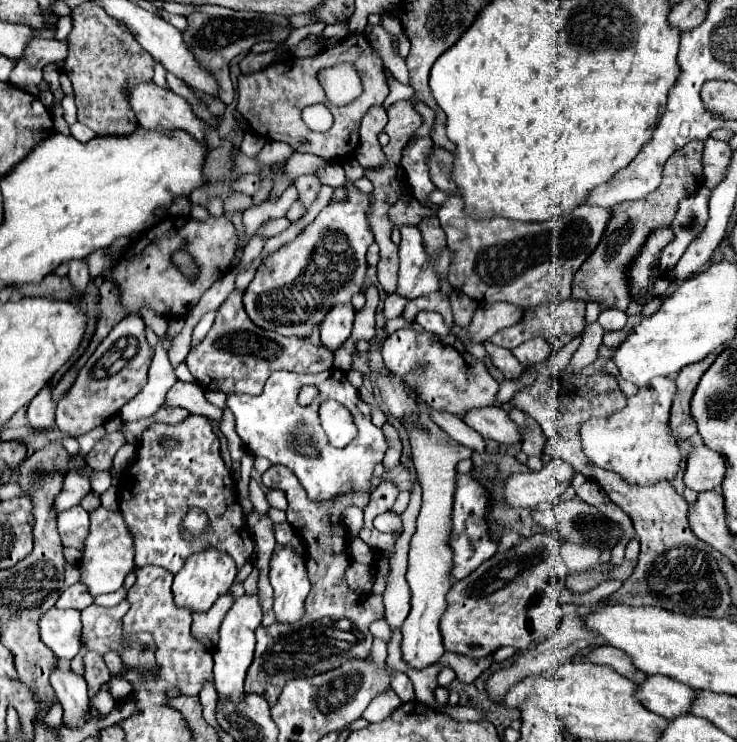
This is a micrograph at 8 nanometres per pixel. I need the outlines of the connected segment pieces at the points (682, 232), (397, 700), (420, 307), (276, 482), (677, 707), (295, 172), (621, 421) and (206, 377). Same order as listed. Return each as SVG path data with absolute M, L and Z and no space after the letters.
M703 185L695 195L683 199L679 203L677 215L671 223L675 237L669 245L665 245L661 249L661 257L659 257L659 263L657 263L657 271L659 271L661 277L665 277L667 271L671 271L675 267L679 257L691 245L691 241L695 241L701 235L701 231L705 229L705 223L709 219L709 215L707 215L709 195L711 195L709 187Z
M389 685L385 691L381 691L381 693L369 703L369 707L365 709L363 717L365 717L369 723L377 723L377 721L389 719L391 713L393 713L397 707L401 707L401 705L403 705L401 697L399 697L399 695L393 691L393 687Z
M435 291L435 293L429 293L429 295L421 295L421 297L411 299L411 301L405 305L403 317L405 317L405 319L413 319L413 317L417 315L417 311L437 311L437 313L443 315L445 323L449 323L449 327L451 327L451 321L453 321L451 301L449 301L449 297L443 295L441 291Z
M271 465L263 473L263 483L271 489L283 489L287 495L287 519L307 547L306 569L311 583L311 591L305 599L305 615L297 623L273 623L269 627L257 627L255 659L247 671L245 691L263 695L273 707L283 693L287 679L327 673L351 659L369 659L373 645L369 625L385 617L385 607L381 595L353 593L343 581L351 561L345 555L347 529L343 527L341 515L343 509L351 505L367 507L369 495L341 495L325 503L311 501L305 495L297 475L283 465Z
M649 675L635 695L649 711L671 719L689 713L695 691L665 675Z
M293 153L291 159L287 161L283 173L285 173L285 177L295 179L303 173L315 173L315 169L329 167L329 165L335 165L335 161L327 161L327 159L317 157L313 153Z
M671 377L651 379L639 389L637 395L627 399L625 409L613 413L607 419L589 419L581 427L583 451L591 463L617 471L631 483L653 483L657 479L671 481L679 469L681 453L677 443L669 435L669 411L677 385Z
M233 291L229 299L217 309L217 317L213 327L209 329L203 343L193 349L185 363L191 371L191 375L207 389L207 391L223 391L227 395L231 393L247 393L247 395L259 395L263 391L265 379L277 371L297 371L297 373L319 373L333 367L331 351L321 345L311 345L303 339L283 337L273 331L263 331L257 327L249 315L245 313L245 307L241 303L241 291Z

